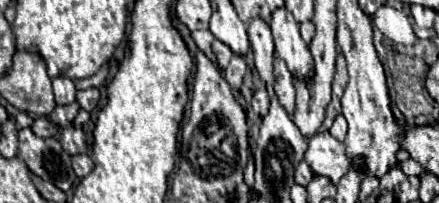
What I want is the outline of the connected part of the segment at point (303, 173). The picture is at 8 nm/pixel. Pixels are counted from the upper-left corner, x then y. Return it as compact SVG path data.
M302 161L302 163L296 167L296 183L302 185L302 187L306 187L306 185L312 181L312 177L314 177L312 169L308 167L306 161Z

